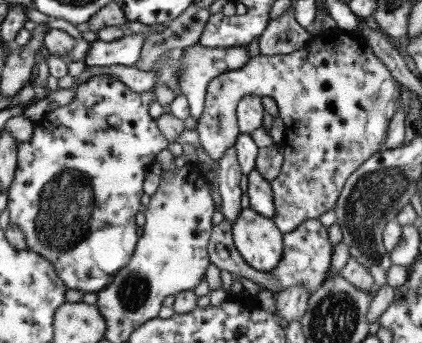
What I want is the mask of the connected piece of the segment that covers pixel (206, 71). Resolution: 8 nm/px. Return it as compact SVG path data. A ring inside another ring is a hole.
M193 44L183 49L183 57L181 57L181 71L179 71L176 84L178 91L185 95L190 115L193 119L198 120L204 104L204 93L207 84L217 75L241 69L243 65L247 65L249 58L245 45L227 48L209 48L202 47L201 44Z

